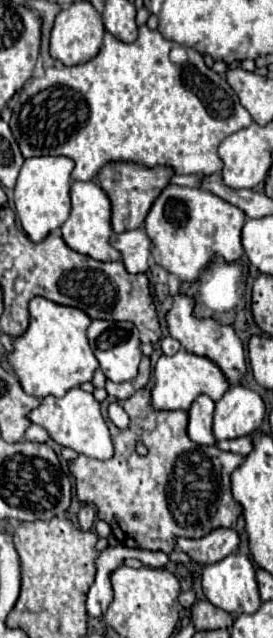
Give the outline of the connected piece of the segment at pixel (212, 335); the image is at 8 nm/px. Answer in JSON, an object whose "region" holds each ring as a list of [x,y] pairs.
{"region":[[[174,295],[174,305],[166,315],[170,335],[174,339],[178,339],[180,345],[188,353],[210,359],[224,373],[224,377],[230,385],[242,383],[242,379],[246,377],[246,355],[244,355],[244,345],[242,345],[240,337],[234,333],[232,327],[218,325],[214,319],[198,319],[192,309],[194,309],[194,301],[190,297]]]}

